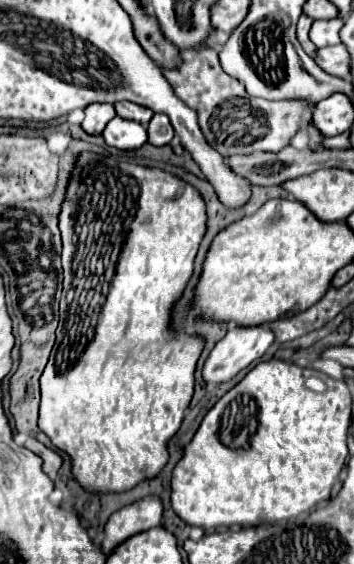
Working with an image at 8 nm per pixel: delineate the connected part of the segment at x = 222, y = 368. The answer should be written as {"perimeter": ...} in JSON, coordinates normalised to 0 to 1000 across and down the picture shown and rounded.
{"perimeter":[[[653,578],[641,592],[607,610],[579,649],[579,681],[630,681],[664,670],[715,638],[732,638],[771,610],[771,589],[754,578],[669,582]]]}

